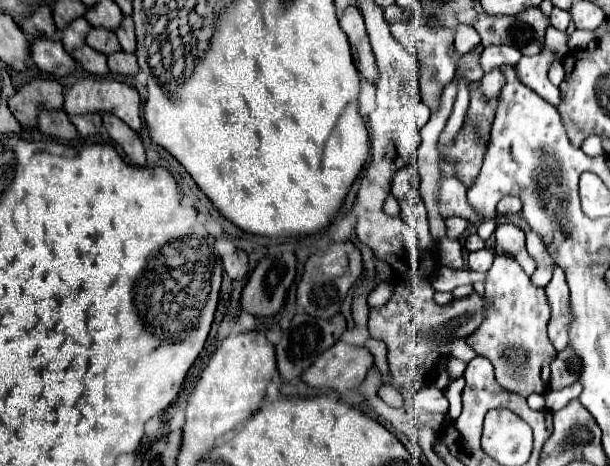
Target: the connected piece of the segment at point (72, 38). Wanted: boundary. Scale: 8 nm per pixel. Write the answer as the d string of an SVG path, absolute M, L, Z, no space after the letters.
M83 17L75 19L67 29L63 29L61 41L63 41L63 47L67 49L67 53L73 53L77 47L85 45L85 37L89 31L91 31L91 25Z

